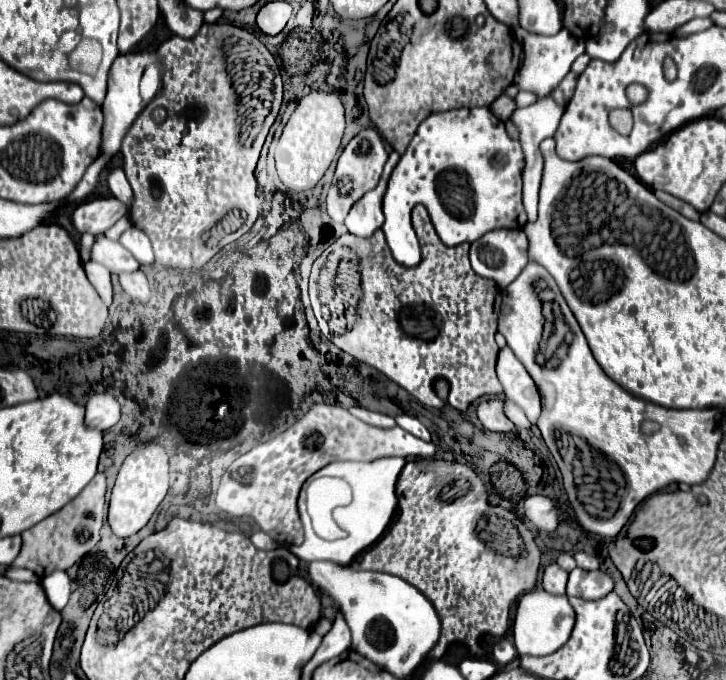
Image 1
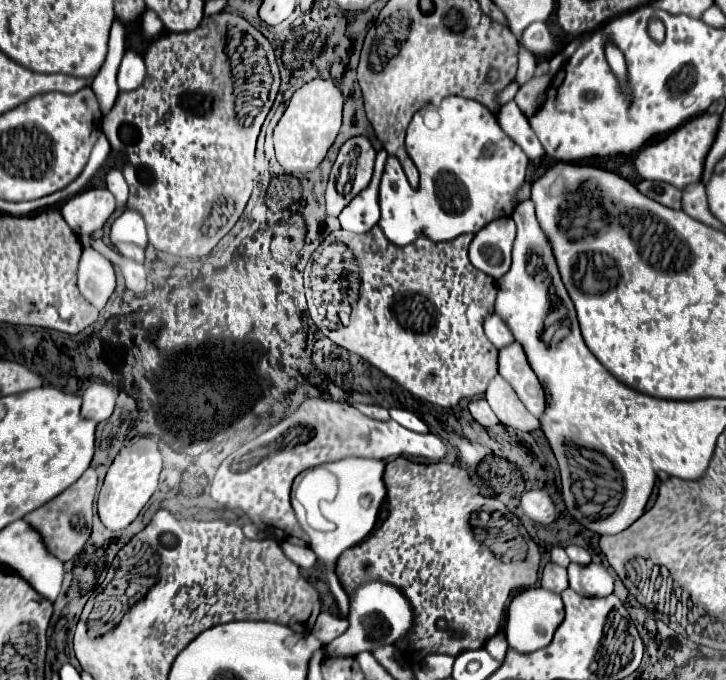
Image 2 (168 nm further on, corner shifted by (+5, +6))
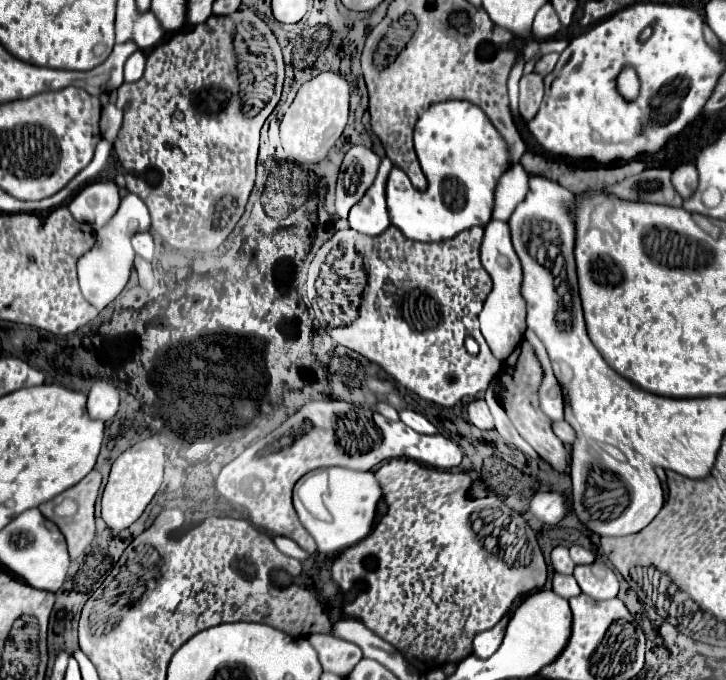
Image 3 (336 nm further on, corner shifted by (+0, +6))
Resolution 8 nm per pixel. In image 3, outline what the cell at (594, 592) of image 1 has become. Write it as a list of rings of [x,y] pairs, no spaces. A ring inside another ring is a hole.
[[[595,561],[591,565],[577,565],[573,577],[581,591],[593,599],[613,599],[619,591],[619,581],[609,565]]]

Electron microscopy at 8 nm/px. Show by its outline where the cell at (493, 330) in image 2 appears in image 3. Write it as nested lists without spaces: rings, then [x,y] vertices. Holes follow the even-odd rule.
[[[489,221],[489,225],[485,225],[485,237],[483,237],[483,245],[481,245],[481,263],[493,279],[493,289],[491,289],[489,297],[485,299],[483,311],[479,313],[481,333],[489,345],[491,353],[499,361],[505,361],[505,357],[509,357],[509,353],[513,353],[513,349],[517,347],[517,341],[523,339],[525,307],[527,307],[525,299],[521,295],[521,281],[523,281],[521,263],[511,245],[509,225],[505,221]]]

